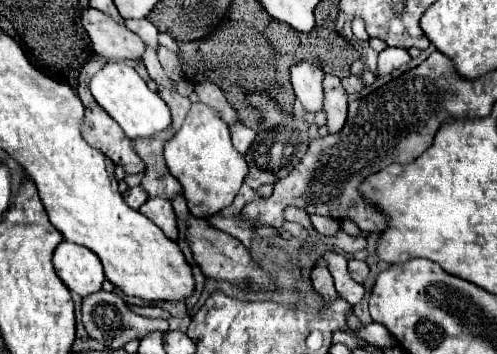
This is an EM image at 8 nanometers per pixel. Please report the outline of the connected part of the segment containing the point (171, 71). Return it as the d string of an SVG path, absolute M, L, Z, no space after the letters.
M160 46L158 48L158 60L160 60L160 64L162 64L162 68L164 68L164 72L168 74L170 80L178 82L182 78L182 68L180 68L180 60L178 60L176 52Z

